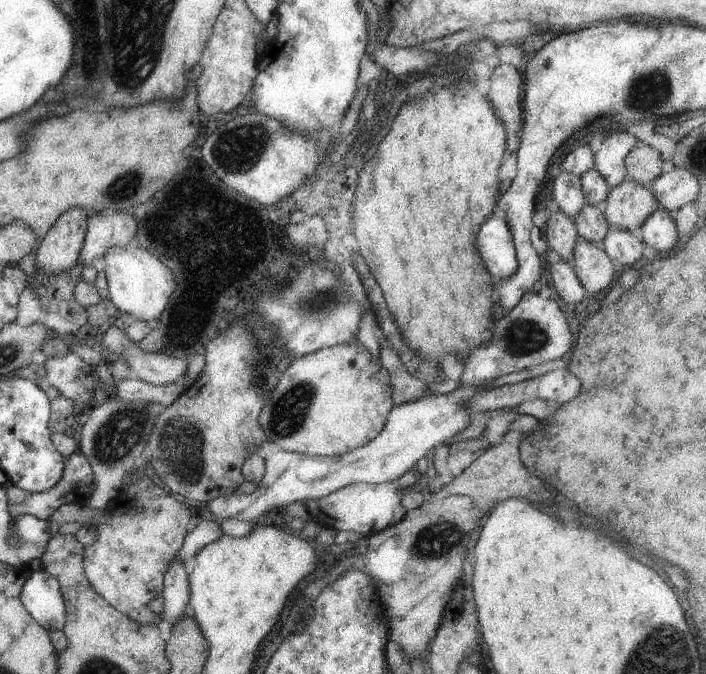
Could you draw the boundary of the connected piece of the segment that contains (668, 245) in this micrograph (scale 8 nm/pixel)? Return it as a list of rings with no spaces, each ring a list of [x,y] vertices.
[[[658,206],[645,218],[640,228],[643,244],[655,248],[657,254],[673,251],[673,244],[677,242],[678,238],[670,212]]]

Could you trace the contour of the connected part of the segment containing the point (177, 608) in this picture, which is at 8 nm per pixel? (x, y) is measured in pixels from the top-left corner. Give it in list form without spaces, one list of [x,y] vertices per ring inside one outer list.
[[[173,556],[169,566],[163,574],[164,584],[160,597],[163,600],[163,609],[160,612],[161,619],[173,625],[179,618],[186,616],[185,608],[189,600],[189,578],[183,562]]]

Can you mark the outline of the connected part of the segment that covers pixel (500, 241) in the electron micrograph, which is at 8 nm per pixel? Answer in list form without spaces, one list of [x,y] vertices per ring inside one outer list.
[[[489,218],[481,224],[477,246],[483,250],[481,260],[491,276],[509,278],[517,270],[517,256],[511,232],[504,220]]]

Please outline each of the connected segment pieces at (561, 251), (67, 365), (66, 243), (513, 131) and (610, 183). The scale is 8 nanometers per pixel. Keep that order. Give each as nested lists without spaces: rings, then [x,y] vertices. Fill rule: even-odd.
[[[557,210],[550,212],[545,222],[545,236],[549,248],[553,248],[563,262],[568,262],[573,256],[573,246],[578,239],[576,226],[568,216]]]
[[[67,351],[61,358],[46,358],[45,368],[49,384],[74,404],[85,405],[93,396],[94,368],[83,362],[73,351]]]
[[[74,206],[55,220],[35,246],[32,263],[37,271],[45,272],[45,276],[57,276],[77,264],[88,215],[83,208]]]
[[[506,63],[493,68],[489,76],[489,88],[485,98],[493,106],[493,112],[505,129],[505,152],[517,150],[521,130],[521,80],[517,70]]]
[[[613,132],[602,140],[598,152],[594,155],[593,169],[609,188],[615,188],[626,179],[623,160],[635,144],[635,138],[627,132]]]

